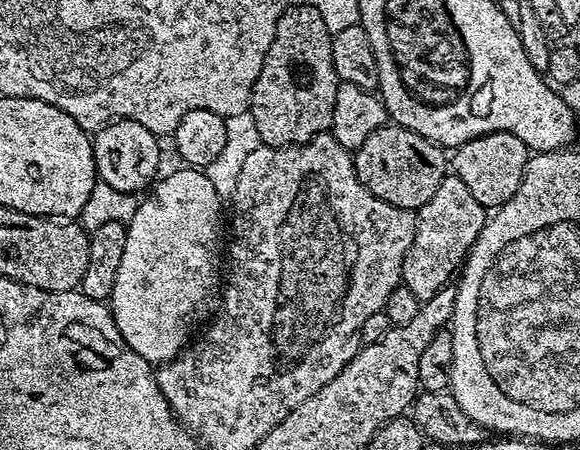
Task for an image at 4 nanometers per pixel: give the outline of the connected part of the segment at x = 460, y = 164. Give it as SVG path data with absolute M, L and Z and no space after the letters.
M496 131L475 137L456 148L451 155L451 171L459 177L459 181L463 181L463 185L467 185L479 205L486 209L496 209L515 197L530 158L529 147L523 145L519 137L515 137L510 131Z

